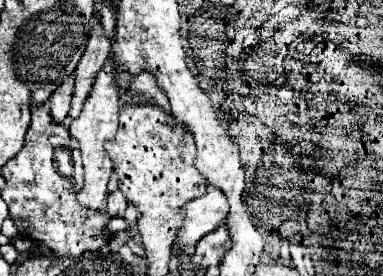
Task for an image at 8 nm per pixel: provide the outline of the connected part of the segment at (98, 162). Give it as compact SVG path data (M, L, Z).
M107 60L103 72L99 72L99 78L95 78L95 88L91 90L91 96L87 98L87 104L83 104L83 112L77 120L71 122L69 134L79 142L81 154L83 154L83 168L85 168L85 184L81 192L77 192L77 202L81 206L87 206L91 210L103 210L105 198L107 198L107 182L113 172L113 162L105 150L105 142L115 138L117 132L117 118L119 118L119 88L115 86L115 70L111 60Z

